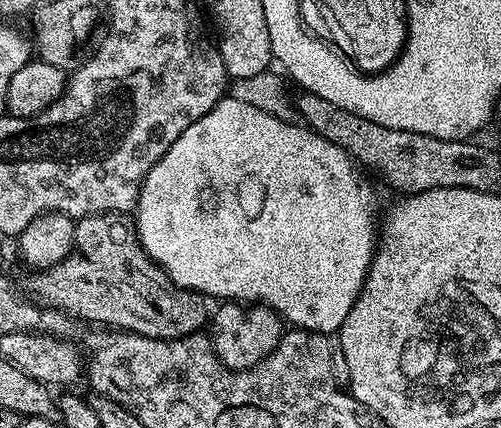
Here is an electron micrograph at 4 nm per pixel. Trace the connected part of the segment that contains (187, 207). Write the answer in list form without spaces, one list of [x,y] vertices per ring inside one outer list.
[[[229,94],[221,99],[211,111],[207,114],[203,114],[203,118],[191,122],[191,126],[187,126],[187,130],[183,130],[183,134],[179,134],[179,138],[175,138],[171,150],[167,150],[163,154],[163,158],[159,158],[159,162],[155,162],[155,166],[151,166],[147,178],[141,183],[141,193],[137,199],[137,206],[135,209],[135,217],[137,216],[137,220],[135,219],[137,239],[146,257],[148,257],[156,267],[160,268],[178,288],[186,288],[192,292],[200,292],[201,295],[206,298],[212,298],[212,296],[214,296],[217,302],[256,302],[258,305],[270,308],[272,312],[277,313],[277,315],[281,317],[286,325],[292,326],[293,328],[303,328],[307,332],[333,334],[341,329],[343,322],[347,318],[347,314],[351,314],[351,306],[355,306],[355,302],[359,298],[361,287],[367,278],[369,267],[373,261],[373,254],[377,251],[379,216],[377,220],[377,192],[373,189],[372,182],[374,183],[374,181],[358,167],[353,157],[348,156],[339,146],[335,146],[335,142],[327,142],[327,138],[315,134],[310,128],[304,127],[300,123],[290,122],[288,119],[281,119],[270,113],[265,113],[263,110],[259,110],[258,107],[251,106],[250,103],[237,101],[235,97]]]

